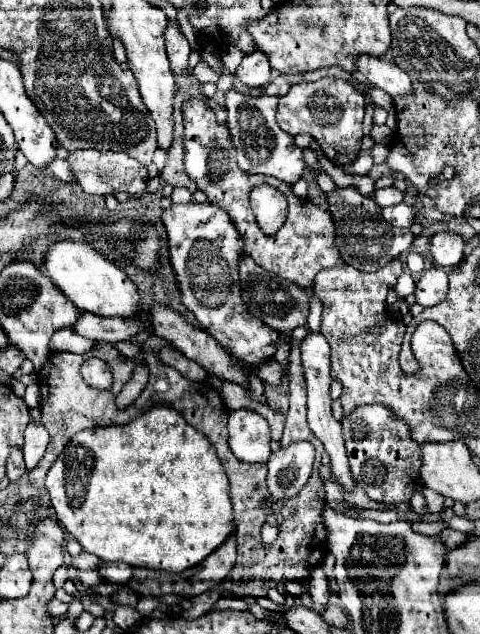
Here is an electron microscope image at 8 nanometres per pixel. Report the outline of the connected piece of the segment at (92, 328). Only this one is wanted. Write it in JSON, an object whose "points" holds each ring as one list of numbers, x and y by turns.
{"points":[[84,311,82,317,78,319,78,323,74,325,74,331,78,335,94,339,94,341,118,343,118,341,126,341,126,339,138,335,142,331,142,323,138,319,120,319,120,317,104,319,104,317]]}

